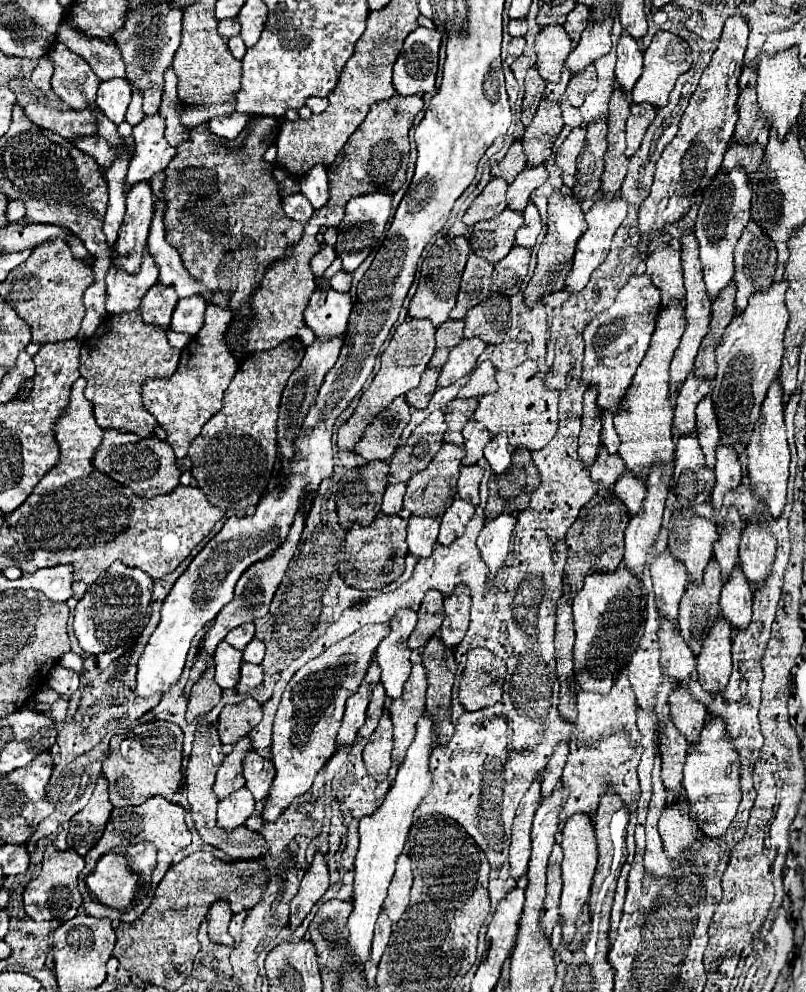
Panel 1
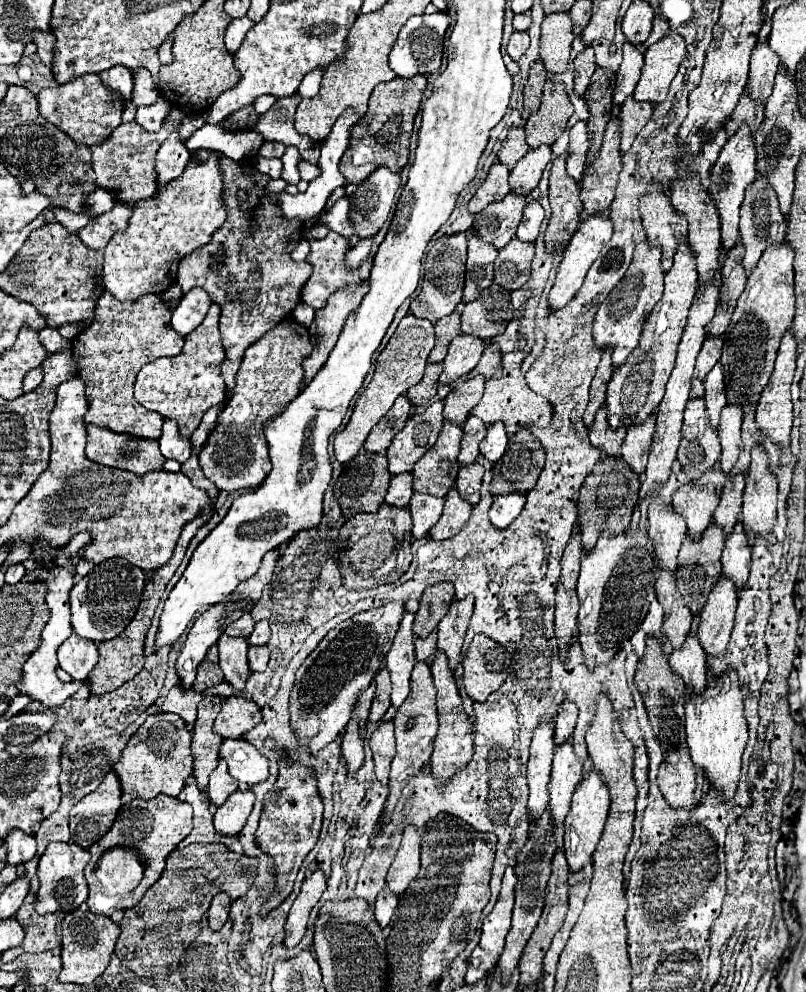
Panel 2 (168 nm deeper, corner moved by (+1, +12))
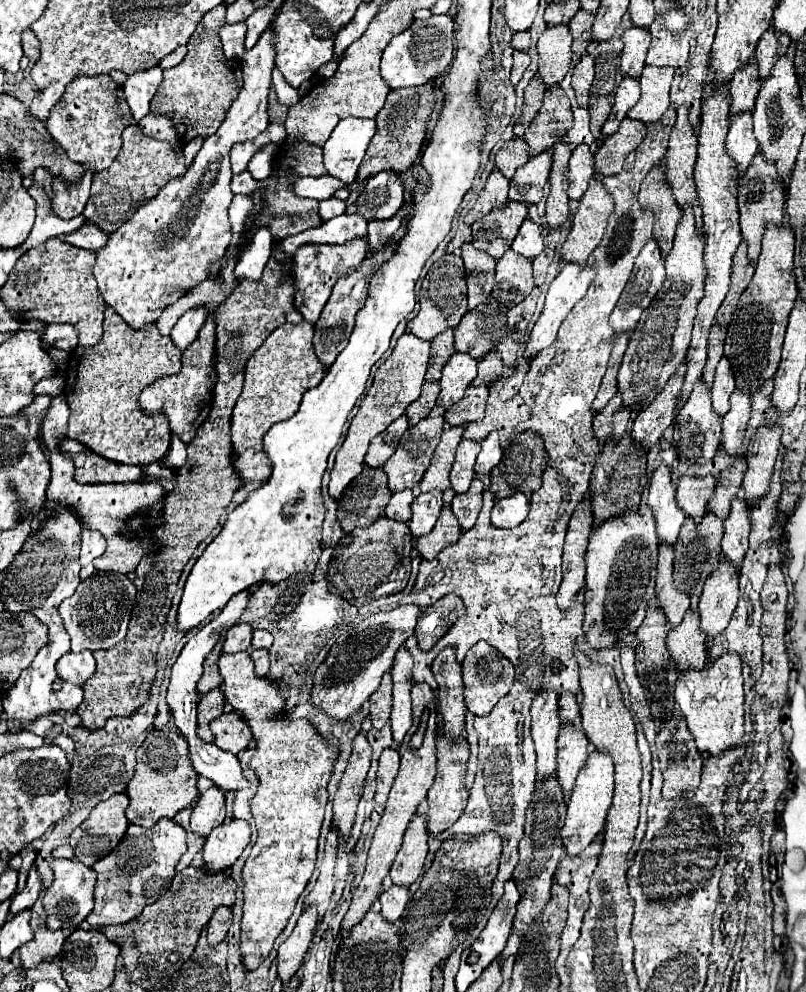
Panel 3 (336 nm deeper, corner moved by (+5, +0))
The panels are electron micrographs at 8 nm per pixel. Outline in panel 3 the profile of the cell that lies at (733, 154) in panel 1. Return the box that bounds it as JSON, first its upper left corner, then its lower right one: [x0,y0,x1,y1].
[729,61,759,117]

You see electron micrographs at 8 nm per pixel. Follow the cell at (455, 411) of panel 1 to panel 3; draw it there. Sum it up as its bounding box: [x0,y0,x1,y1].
[445,385,487,427]

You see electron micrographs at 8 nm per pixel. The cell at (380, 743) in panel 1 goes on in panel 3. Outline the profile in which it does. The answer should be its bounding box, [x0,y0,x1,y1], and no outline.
[375,747,399,805]

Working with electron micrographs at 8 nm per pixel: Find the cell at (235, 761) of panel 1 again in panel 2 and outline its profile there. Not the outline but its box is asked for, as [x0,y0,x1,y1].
[207,759,237,807]

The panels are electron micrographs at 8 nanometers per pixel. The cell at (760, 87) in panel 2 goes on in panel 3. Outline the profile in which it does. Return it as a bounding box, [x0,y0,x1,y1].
[755,29,789,81]

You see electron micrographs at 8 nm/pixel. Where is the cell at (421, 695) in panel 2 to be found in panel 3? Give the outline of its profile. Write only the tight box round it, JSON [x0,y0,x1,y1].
[343,683,437,937]

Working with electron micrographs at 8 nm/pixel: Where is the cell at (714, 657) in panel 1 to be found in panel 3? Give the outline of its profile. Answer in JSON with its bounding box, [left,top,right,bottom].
[699,561,739,639]

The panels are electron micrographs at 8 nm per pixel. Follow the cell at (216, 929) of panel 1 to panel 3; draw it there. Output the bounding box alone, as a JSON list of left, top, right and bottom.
[207,907,231,945]

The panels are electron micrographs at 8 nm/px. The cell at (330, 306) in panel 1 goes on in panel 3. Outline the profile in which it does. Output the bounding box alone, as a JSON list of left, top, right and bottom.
[293,237,367,323]

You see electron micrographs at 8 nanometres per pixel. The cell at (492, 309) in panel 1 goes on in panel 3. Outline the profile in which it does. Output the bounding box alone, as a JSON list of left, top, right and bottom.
[455,301,507,359]

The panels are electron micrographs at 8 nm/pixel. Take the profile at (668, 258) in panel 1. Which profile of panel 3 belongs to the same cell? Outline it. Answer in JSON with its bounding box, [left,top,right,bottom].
[639,165,681,257]

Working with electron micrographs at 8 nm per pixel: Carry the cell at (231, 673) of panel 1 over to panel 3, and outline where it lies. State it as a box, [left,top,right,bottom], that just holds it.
[219,653,337,969]

